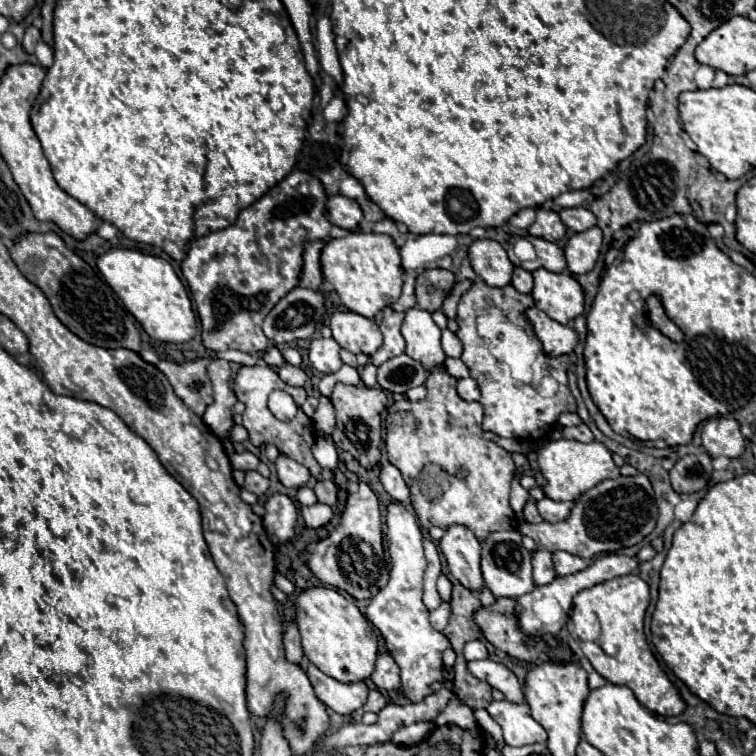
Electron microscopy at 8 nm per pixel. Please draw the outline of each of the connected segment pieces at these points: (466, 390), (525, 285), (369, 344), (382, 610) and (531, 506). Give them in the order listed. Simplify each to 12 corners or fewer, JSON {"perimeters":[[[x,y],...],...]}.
{"perimeters":[[[473,378],[459,380],[457,394],[463,400],[479,400],[481,392]],[[523,268],[513,270],[511,286],[529,294],[533,290],[533,276]],[[333,312],[337,344],[371,356],[383,342],[375,320]],[[389,502],[389,582],[365,616],[419,702],[443,682],[449,640],[421,600],[415,514]],[[527,500],[523,516],[531,524],[543,518],[537,512],[535,500]]]}

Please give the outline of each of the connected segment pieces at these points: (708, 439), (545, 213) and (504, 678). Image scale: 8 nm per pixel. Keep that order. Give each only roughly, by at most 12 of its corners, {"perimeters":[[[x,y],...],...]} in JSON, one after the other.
{"perimeters":[[[709,418],[703,448],[711,458],[737,458],[745,450],[739,422]],[[537,208],[537,218],[527,230],[531,236],[557,242],[565,224],[553,210]],[[493,660],[469,662],[475,678],[501,690],[509,702],[523,702],[515,674]]]}

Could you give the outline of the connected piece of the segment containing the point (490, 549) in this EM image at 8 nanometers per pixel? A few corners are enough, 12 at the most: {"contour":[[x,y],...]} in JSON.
{"contour":[[517,530],[491,532],[481,572],[499,598],[535,588],[531,552]]}

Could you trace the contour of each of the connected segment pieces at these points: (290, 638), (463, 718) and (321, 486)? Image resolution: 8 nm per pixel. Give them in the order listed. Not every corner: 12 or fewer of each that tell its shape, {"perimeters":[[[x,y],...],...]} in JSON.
{"perimeters":[[[295,624],[283,634],[285,658],[293,664],[303,662],[301,638]],[[457,698],[433,720],[433,724],[457,724],[475,728],[475,716]],[[317,482],[317,500],[333,506],[337,500],[335,482]]]}

